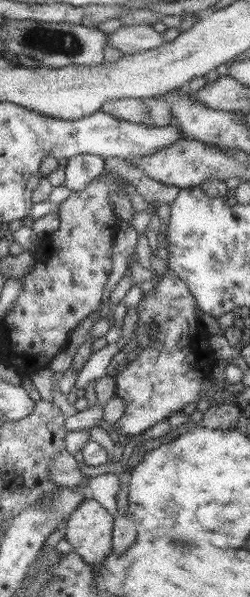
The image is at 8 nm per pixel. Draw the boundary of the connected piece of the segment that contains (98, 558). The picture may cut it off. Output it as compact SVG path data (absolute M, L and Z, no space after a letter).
M88 496L66 522L66 541L91 568L102 564L113 549L114 519L105 506Z

